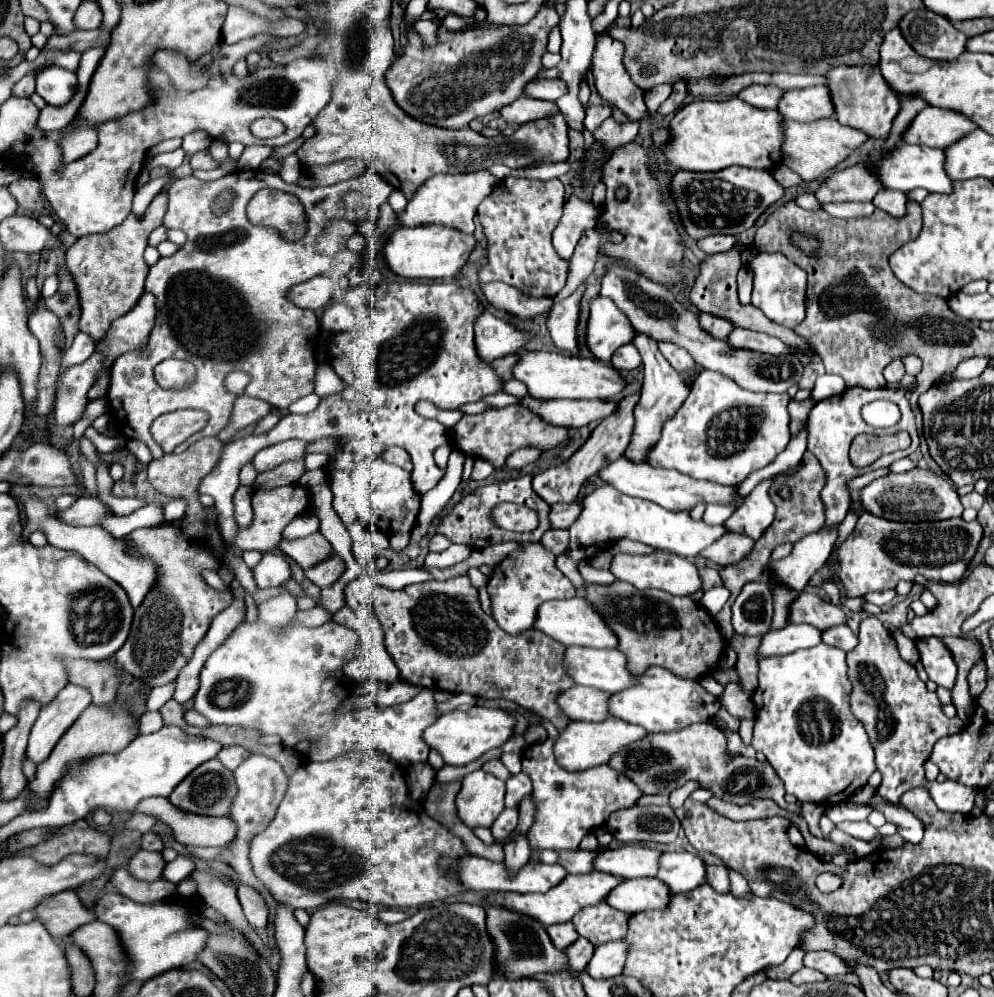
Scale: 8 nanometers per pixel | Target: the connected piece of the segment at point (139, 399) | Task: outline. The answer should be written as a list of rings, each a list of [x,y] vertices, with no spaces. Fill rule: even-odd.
[[[261,169],[233,171],[209,183],[203,183],[191,175],[175,179],[169,185],[169,209],[163,225],[185,231],[187,243],[173,257],[163,257],[149,269],[145,289],[157,297],[155,327],[151,329],[141,351],[129,351],[117,357],[111,369],[107,397],[111,401],[113,415],[125,425],[125,437],[147,443],[153,459],[161,459],[165,451],[153,441],[149,425],[159,415],[179,409],[203,409],[209,413],[209,423],[203,431],[175,447],[173,453],[183,453],[197,439],[207,435],[219,435],[229,425],[235,403],[235,395],[223,385],[231,371],[245,371],[251,375],[251,381],[243,393],[267,403],[293,403],[313,393],[317,363],[315,341],[321,327],[311,309],[297,307],[287,295],[293,285],[315,275],[327,275],[337,283],[335,293],[338,292],[338,296],[345,295],[355,287],[363,287],[363,307],[367,307],[371,285],[372,289],[383,285],[380,272],[371,269],[378,255],[370,256],[367,249],[363,253],[349,251],[345,243],[345,249],[335,255],[323,255],[317,251],[317,241],[323,229],[335,217],[347,217],[347,211],[339,209],[337,205],[339,197],[341,207],[359,209],[365,205],[365,195],[361,191],[373,191],[371,201],[385,205],[395,189],[373,169],[367,169],[357,179],[315,189],[289,185],[279,175],[263,173]],[[223,187],[233,187],[237,195],[231,203],[231,209],[217,217],[211,213],[211,203],[223,191]],[[263,187],[281,187],[281,191],[297,195],[297,199],[303,203],[307,215],[307,233],[301,237],[301,241],[285,241],[281,233],[249,223],[245,215],[247,201]],[[169,357],[185,359],[195,365],[197,373],[189,385],[181,389],[161,389],[157,385],[153,369],[157,363]]]

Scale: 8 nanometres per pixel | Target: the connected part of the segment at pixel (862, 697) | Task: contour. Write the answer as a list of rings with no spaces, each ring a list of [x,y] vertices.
[[[873,615],[861,621],[859,645],[847,653],[847,667],[853,683],[851,709],[865,725],[875,749],[877,769],[883,773],[877,795],[897,805],[905,791],[927,785],[923,763],[929,759],[935,741],[961,731],[965,723],[941,711],[937,695],[929,693],[925,683],[917,677],[915,667],[901,659],[893,635]]]

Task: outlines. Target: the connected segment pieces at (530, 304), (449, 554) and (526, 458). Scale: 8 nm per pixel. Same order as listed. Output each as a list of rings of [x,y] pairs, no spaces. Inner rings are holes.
[[[481,283],[479,287],[483,289],[483,295],[489,303],[511,315],[517,315],[519,319],[529,319],[533,315],[547,313],[553,305],[551,297],[529,297],[505,283]]]
[[[449,545],[441,553],[429,553],[425,559],[425,565],[445,569],[445,567],[451,567],[451,565],[457,565],[457,563],[469,559],[471,551],[473,549],[469,549],[469,545]]]
[[[535,447],[519,449],[519,451],[511,453],[511,455],[505,459],[505,469],[523,469],[523,467],[527,467],[529,463],[537,461],[539,455],[541,455],[541,451],[535,449]]]

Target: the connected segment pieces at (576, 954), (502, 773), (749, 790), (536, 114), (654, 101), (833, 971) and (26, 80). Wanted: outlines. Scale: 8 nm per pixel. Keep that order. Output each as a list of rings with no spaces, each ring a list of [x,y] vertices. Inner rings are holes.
[[[579,937],[579,941],[575,941],[571,947],[565,949],[565,953],[569,955],[571,967],[573,969],[579,969],[579,971],[583,971],[585,965],[591,961],[593,951],[595,951],[595,947],[585,937]]]
[[[497,759],[487,761],[487,763],[483,765],[483,771],[485,771],[485,773],[493,773],[493,775],[499,777],[501,781],[507,781],[507,779],[511,777],[511,773],[507,771],[507,767],[505,767],[501,761],[497,761]]]
[[[695,723],[671,733],[649,733],[645,739],[635,741],[613,755],[609,765],[633,779],[645,795],[669,795],[687,781],[699,781],[703,789],[713,793],[713,797],[733,805],[745,805],[753,799],[773,799],[775,803],[785,801],[783,781],[777,775],[763,775],[775,773],[775,769],[767,761],[761,763],[749,757],[731,757],[727,751],[727,735],[715,723]]]
[[[519,97],[517,101],[505,105],[499,113],[509,125],[519,127],[519,125],[529,123],[529,121],[551,117],[551,115],[559,113],[559,109],[551,101],[539,101],[539,99],[533,99],[533,97]]]
[[[659,85],[659,87],[655,87],[655,89],[649,89],[647,93],[645,93],[645,103],[647,103],[647,109],[649,109],[649,113],[657,113],[657,109],[659,109],[659,105],[669,97],[669,93],[671,93],[671,87],[673,85]]]
[[[809,951],[805,955],[805,967],[817,969],[817,971],[825,973],[831,979],[837,979],[837,977],[853,973],[853,969],[843,959],[839,959],[837,955],[829,953],[829,951]]]
[[[37,69],[29,71],[15,87],[13,87],[13,95],[17,97],[31,97],[35,93],[35,77],[37,77]]]

